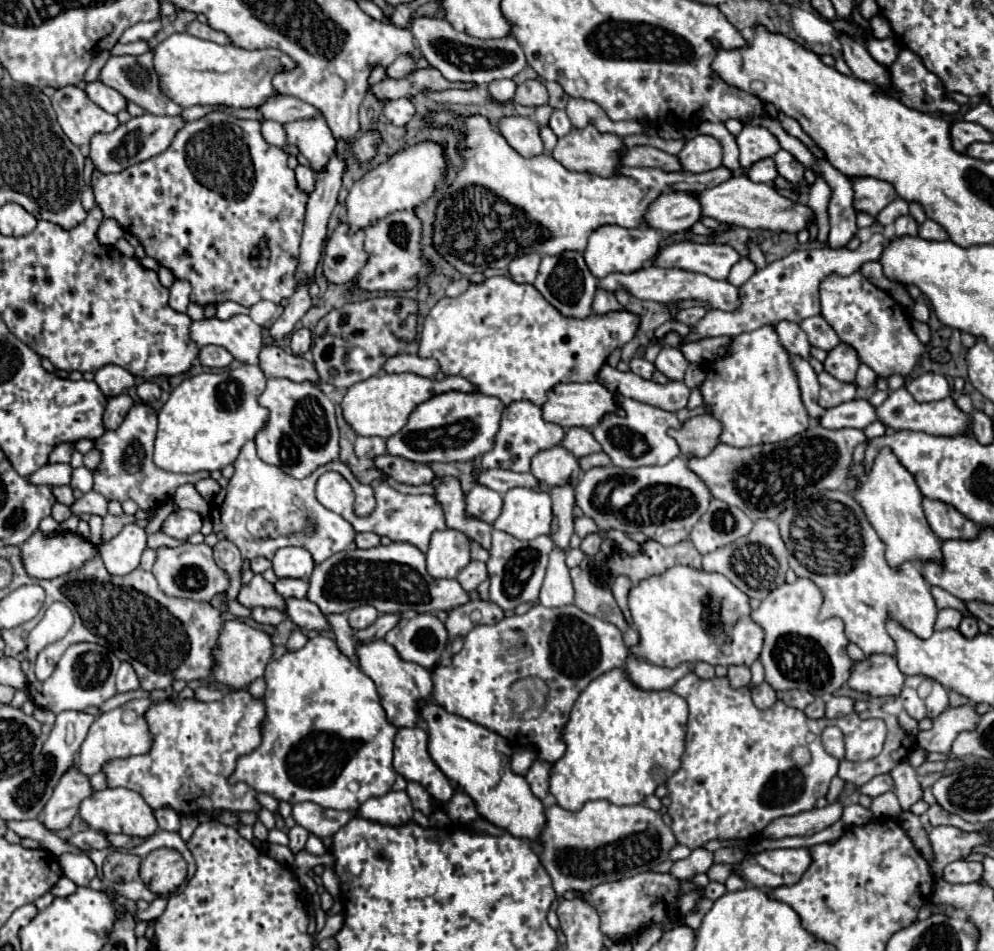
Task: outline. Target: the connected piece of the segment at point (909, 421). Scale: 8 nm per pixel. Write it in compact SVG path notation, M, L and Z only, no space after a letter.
M905 387L889 393L885 403L881 407L877 407L877 419L885 427L891 427L895 431L921 431L921 433L927 433L927 435L945 435L945 437L967 433L971 429L969 415L961 413L955 407L955 401L951 397L943 399L943 401L933 401L933 403L917 403L907 393Z

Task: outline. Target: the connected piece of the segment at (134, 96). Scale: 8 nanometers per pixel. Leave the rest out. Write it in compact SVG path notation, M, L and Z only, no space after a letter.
M147 51L143 55L131 57L131 55L123 55L123 57L109 57L107 63L103 65L103 69L99 71L99 81L105 83L107 87L119 91L127 101L137 103L143 111L153 113L153 115L179 115L181 107L175 105L159 87L157 81L157 71L153 65L153 53Z

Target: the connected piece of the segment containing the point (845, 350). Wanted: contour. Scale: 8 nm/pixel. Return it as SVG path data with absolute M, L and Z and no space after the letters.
M839 343L835 349L831 349L827 353L827 359L823 365L825 365L825 371L831 373L835 379L839 379L843 383L853 383L861 361L859 361L855 349L851 349L845 343Z

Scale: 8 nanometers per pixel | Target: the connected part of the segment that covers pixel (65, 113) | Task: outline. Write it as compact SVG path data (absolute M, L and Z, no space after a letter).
M73 85L55 91L51 101L61 129L81 149L89 145L95 133L109 133L119 125L115 115L103 113L103 109L87 101L87 95Z

